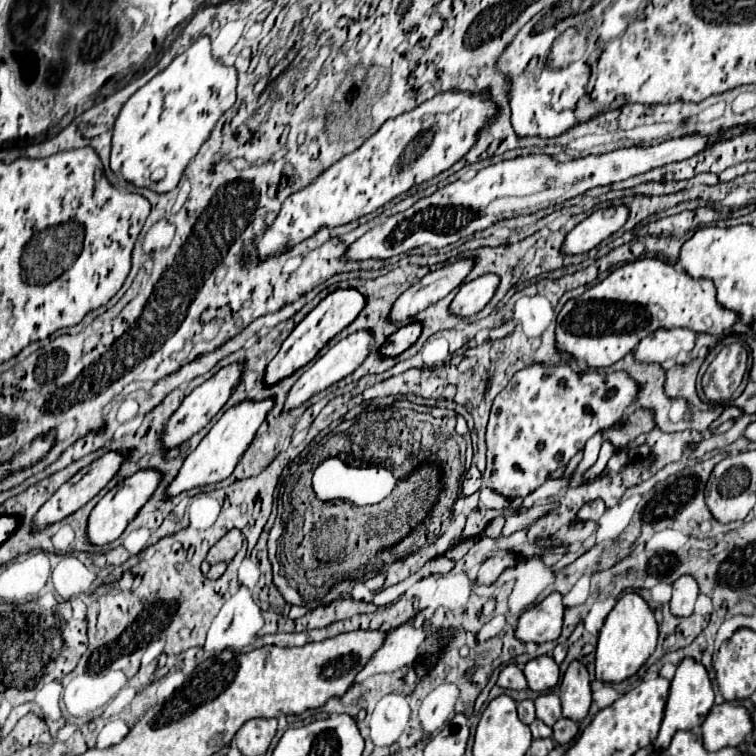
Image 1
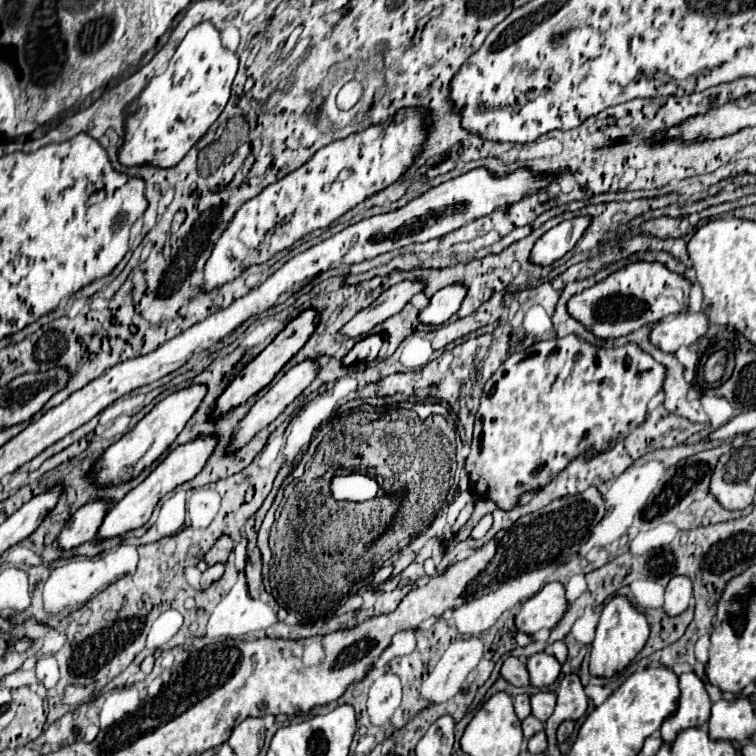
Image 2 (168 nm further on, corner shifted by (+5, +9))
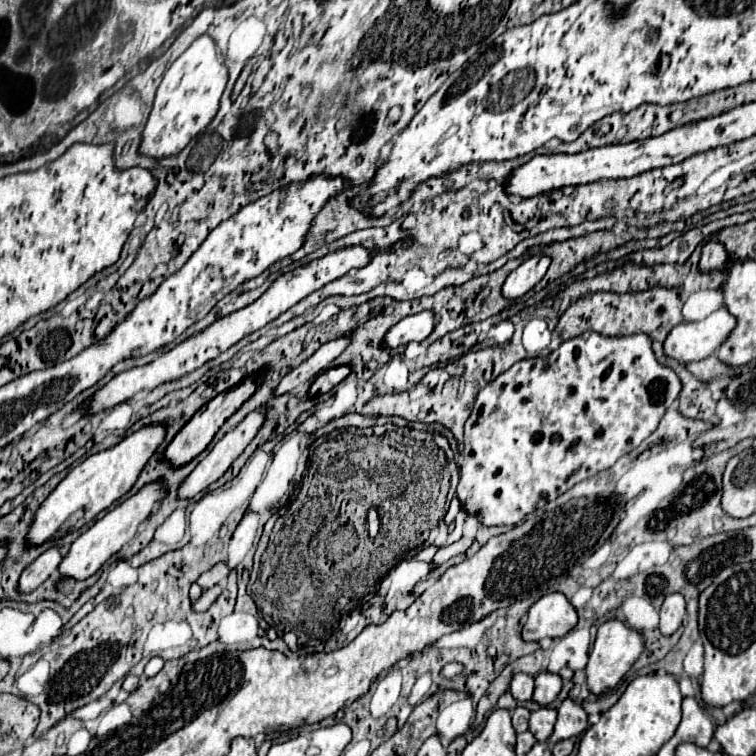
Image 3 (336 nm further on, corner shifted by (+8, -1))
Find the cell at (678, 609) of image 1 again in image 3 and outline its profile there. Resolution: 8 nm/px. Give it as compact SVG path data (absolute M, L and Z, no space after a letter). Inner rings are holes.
M673 593L669 597L665 597L663 607L661 607L661 633L663 635L673 635L679 625L683 623L685 617L685 599L681 593Z

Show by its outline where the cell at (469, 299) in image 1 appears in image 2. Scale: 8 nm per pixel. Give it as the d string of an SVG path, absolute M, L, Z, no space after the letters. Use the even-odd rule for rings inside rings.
M450 285L440 289L428 303L428 307L424 307L418 317L420 323L424 325L442 325L446 323L462 305L466 295L466 289L462 285Z

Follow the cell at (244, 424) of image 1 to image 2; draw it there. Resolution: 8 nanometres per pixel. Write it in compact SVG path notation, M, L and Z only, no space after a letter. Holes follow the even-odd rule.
M210 435L210 437L198 437L198 439L194 439L194 441L186 443L186 445L176 447L138 487L134 487L124 499L120 499L118 503L114 503L114 507L108 509L108 513L104 515L104 521L100 523L100 529L96 531L94 541L96 541L96 543L102 543L102 541L106 541L106 539L120 537L120 535L124 535L124 533L128 533L128 531L132 531L132 529L142 527L142 525L150 519L150 515L152 515L152 511L154 511L154 507L156 507L156 503L158 503L168 491L172 491L174 487L178 487L178 485L190 481L192 477L196 477L196 475L202 471L202 467L206 465L210 453L214 451L214 447L216 447L216 437L214 437L214 435Z

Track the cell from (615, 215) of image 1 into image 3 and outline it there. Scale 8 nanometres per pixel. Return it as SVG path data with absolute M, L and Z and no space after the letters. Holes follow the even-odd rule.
M531 255L527 257L515 271L509 273L505 285L503 285L503 295L507 299L517 299L521 295L525 295L529 289L533 289L543 275L547 273L551 265L551 257L549 255Z

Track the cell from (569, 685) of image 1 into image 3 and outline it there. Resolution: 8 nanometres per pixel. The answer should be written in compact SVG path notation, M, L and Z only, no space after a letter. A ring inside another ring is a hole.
M565 699L557 709L557 723L549 737L549 745L555 745L561 739L581 735L587 729L587 713L573 699Z

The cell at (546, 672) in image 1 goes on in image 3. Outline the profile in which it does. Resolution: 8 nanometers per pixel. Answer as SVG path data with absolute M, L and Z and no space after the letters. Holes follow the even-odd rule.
M543 671L539 675L535 675L535 693L533 693L533 701L537 701L539 705L549 705L561 691L561 677L549 671Z

